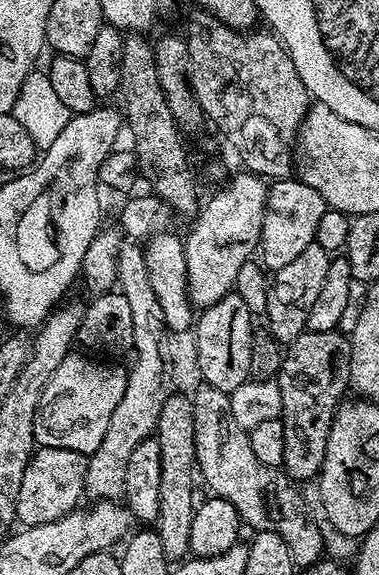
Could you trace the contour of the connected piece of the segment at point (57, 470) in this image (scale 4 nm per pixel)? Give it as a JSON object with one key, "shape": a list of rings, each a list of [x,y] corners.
{"shape":[[[39,447],[34,452],[25,469],[25,477],[21,477],[21,493],[17,493],[16,520],[24,528],[36,527],[57,521],[80,506],[79,498],[84,498],[85,473],[87,472],[88,456],[77,453],[73,449],[57,449],[56,447]]]}

